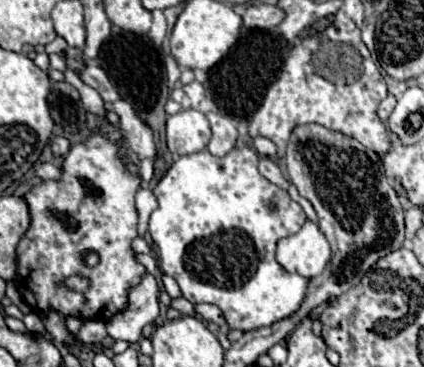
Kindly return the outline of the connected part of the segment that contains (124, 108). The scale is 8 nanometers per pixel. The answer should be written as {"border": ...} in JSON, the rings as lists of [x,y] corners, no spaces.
{"border":[[[119,99],[119,101],[111,103],[109,109],[113,113],[117,113],[119,129],[125,135],[125,141],[129,143],[131,151],[139,159],[155,157],[157,151],[155,151],[155,143],[153,143],[153,131],[149,129],[149,125],[145,121],[139,119],[139,115],[135,113],[133,105],[127,99]]]}

